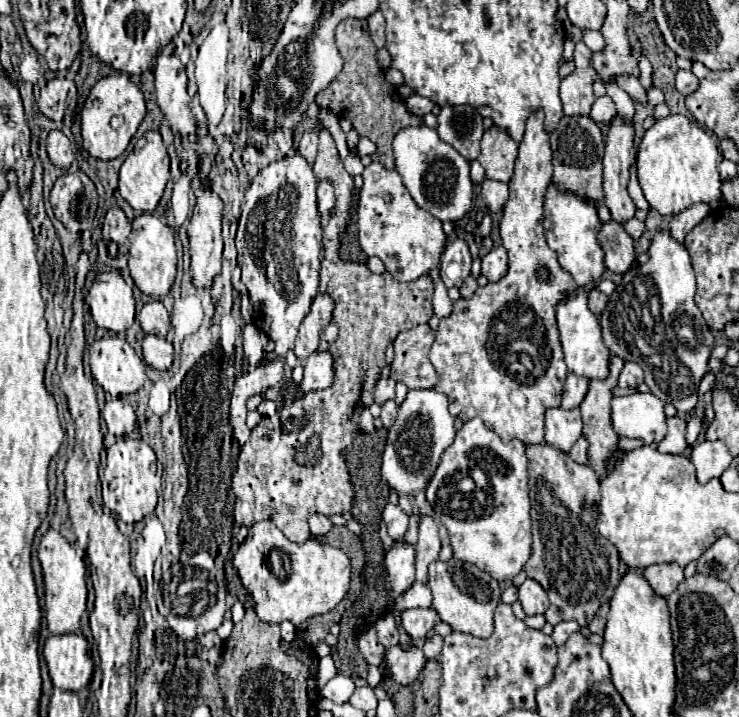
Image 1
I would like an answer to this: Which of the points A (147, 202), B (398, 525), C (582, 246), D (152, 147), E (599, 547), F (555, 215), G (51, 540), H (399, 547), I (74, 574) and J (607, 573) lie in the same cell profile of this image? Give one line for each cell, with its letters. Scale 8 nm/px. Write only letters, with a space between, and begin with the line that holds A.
A D
B
C F
E J
G I
H

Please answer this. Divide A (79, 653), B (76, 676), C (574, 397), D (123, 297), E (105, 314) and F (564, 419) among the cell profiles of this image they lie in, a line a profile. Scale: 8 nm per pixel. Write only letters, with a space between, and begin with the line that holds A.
A B
C
D E
F

